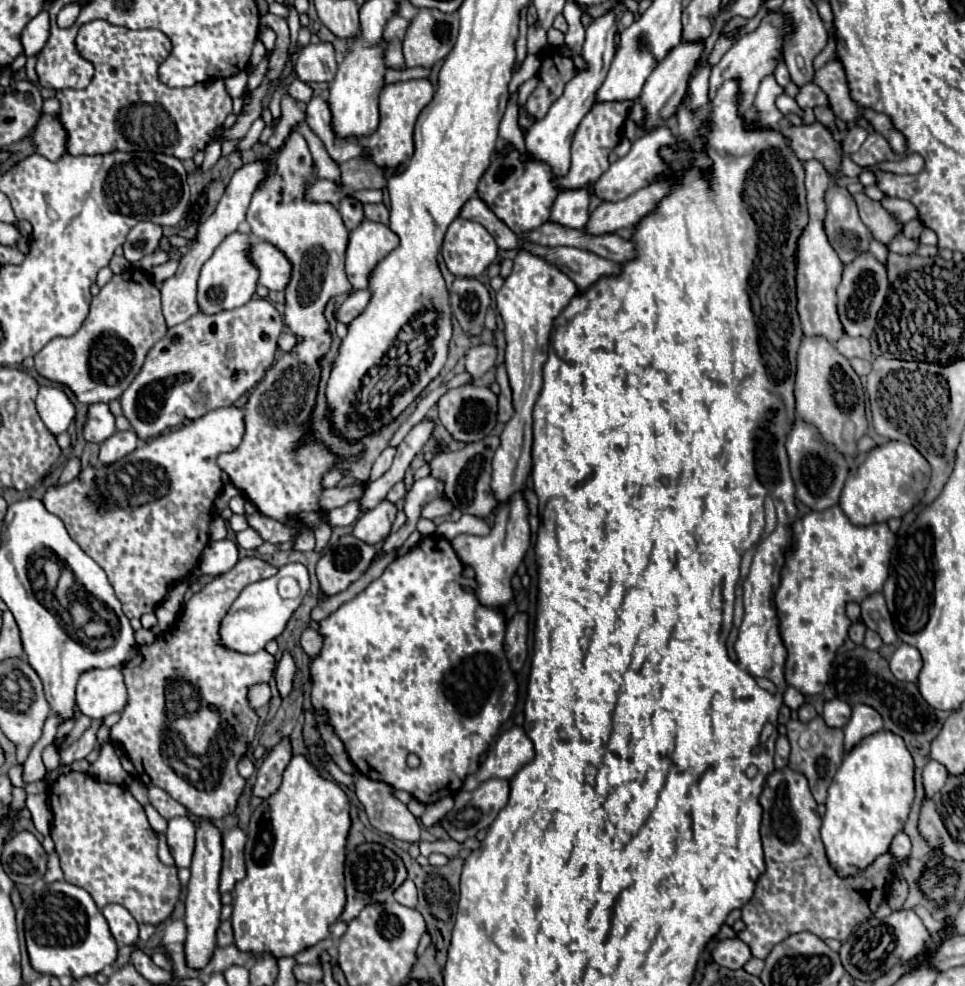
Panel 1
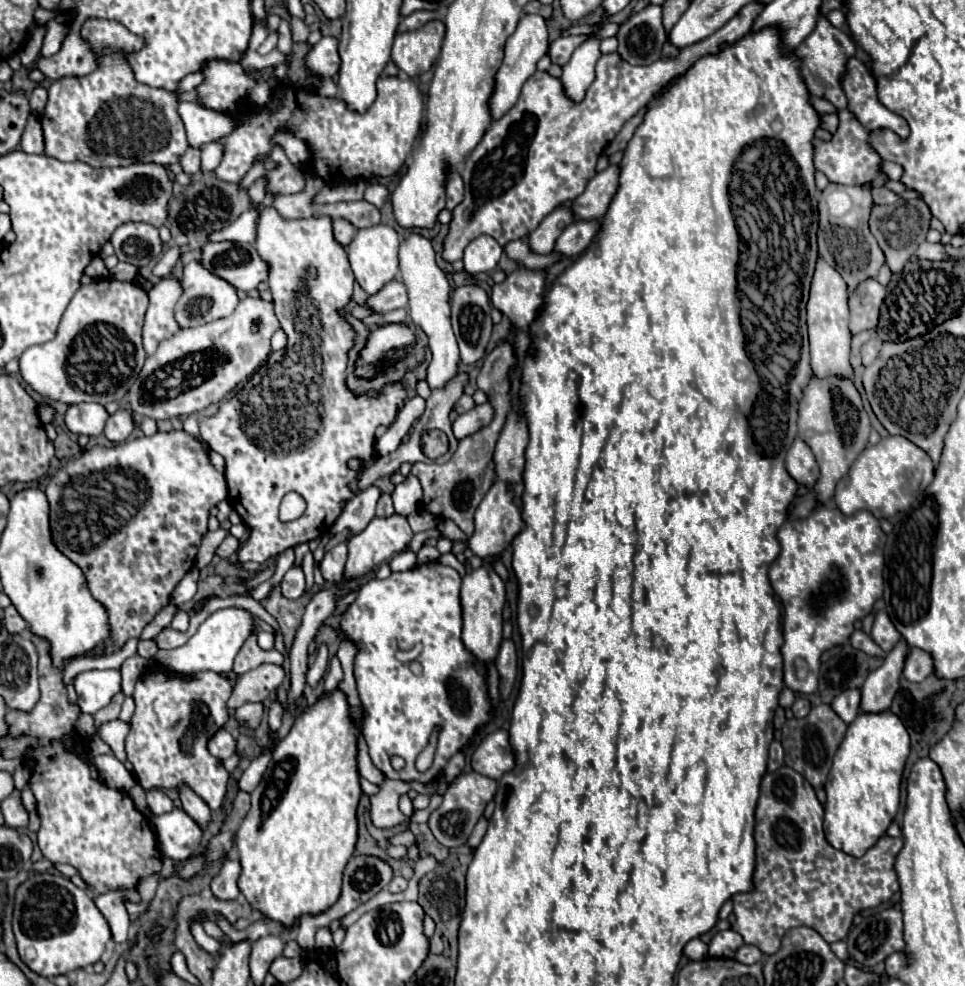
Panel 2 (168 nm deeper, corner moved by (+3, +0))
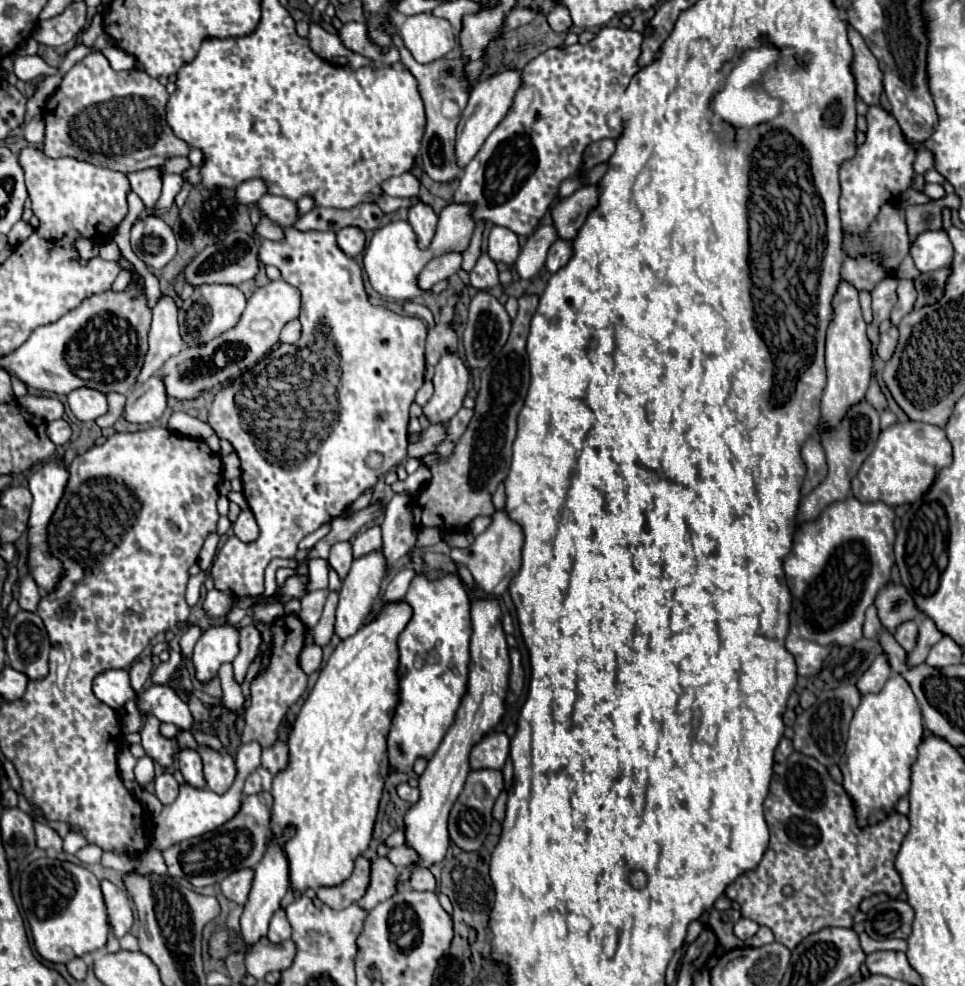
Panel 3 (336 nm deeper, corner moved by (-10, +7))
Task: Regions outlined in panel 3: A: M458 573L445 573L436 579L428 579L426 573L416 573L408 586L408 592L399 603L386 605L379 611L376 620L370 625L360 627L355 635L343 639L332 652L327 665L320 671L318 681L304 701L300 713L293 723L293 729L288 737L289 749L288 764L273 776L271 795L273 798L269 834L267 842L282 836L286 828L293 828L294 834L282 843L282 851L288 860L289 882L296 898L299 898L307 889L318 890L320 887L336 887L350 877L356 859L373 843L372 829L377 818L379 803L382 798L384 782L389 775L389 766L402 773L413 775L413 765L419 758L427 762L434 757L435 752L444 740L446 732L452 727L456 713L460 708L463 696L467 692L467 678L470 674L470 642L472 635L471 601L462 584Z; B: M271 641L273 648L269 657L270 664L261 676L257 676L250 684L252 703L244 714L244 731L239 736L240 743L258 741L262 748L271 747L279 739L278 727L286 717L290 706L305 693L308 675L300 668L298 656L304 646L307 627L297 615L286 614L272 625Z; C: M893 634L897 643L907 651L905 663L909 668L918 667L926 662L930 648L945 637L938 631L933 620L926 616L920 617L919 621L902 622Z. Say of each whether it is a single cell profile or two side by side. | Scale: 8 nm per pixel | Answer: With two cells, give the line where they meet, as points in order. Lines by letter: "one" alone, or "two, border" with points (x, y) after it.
A: two, border (402, 600), (411, 608), (411, 617), (396, 638), (397, 702), (386, 735), (389, 765)
B: one
C: two, border (918, 621), (916, 641), (912, 649), (907, 652)

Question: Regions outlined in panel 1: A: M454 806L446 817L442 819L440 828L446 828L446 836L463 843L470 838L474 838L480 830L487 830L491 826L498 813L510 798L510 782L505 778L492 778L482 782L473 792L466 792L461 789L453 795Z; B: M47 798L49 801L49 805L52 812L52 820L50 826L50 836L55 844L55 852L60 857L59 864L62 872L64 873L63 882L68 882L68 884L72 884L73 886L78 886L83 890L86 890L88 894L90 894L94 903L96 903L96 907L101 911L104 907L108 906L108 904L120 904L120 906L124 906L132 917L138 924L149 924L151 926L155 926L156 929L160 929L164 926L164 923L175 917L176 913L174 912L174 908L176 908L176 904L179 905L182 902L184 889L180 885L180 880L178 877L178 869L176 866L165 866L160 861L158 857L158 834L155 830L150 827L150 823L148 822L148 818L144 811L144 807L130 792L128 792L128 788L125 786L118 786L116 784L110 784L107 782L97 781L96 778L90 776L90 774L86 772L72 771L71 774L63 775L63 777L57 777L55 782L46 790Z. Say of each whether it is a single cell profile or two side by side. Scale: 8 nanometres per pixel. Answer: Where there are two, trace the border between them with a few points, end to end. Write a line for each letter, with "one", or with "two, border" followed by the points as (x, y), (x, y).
A: one
B: one

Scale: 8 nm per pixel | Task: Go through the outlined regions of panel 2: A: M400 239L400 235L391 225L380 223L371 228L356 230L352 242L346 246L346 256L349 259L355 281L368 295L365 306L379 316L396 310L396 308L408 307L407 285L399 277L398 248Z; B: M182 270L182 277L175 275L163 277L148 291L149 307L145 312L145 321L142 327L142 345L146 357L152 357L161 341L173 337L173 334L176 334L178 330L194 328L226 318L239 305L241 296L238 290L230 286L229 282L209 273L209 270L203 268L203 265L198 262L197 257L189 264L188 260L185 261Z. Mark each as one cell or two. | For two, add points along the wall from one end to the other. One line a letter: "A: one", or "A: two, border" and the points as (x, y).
A: two, border (398, 276), (390, 280), (380, 290), (368, 296)
B: two, border (179, 277), (181, 292), (173, 307), (173, 319), (180, 328)

